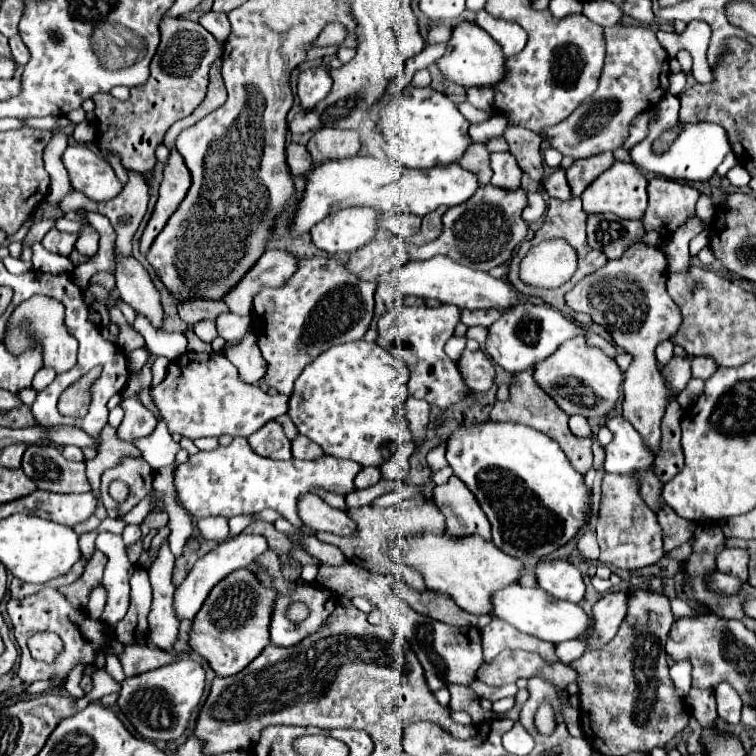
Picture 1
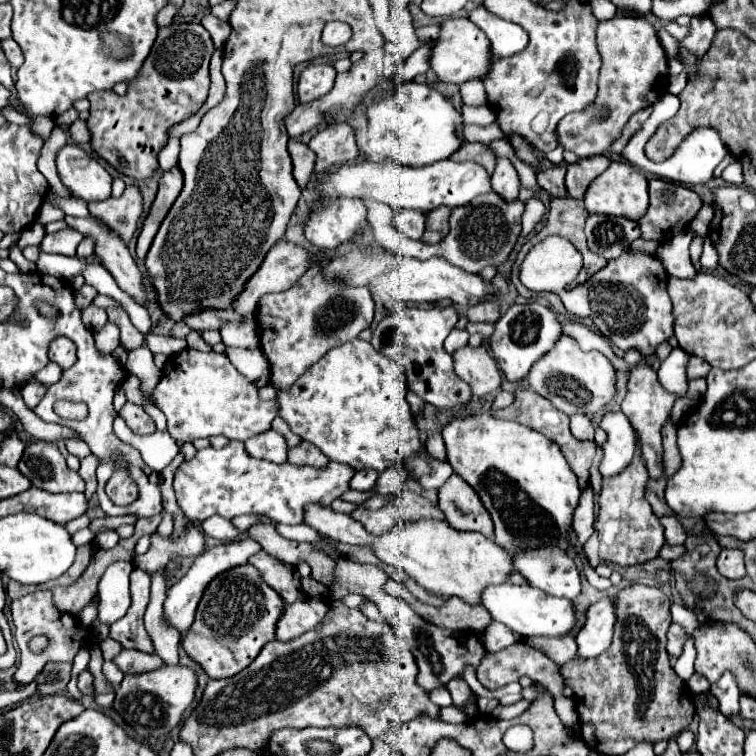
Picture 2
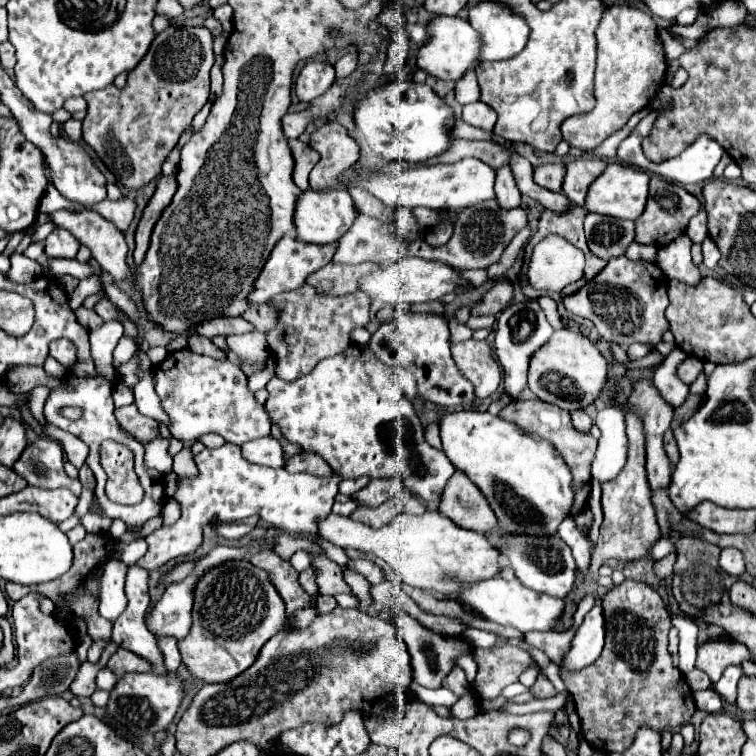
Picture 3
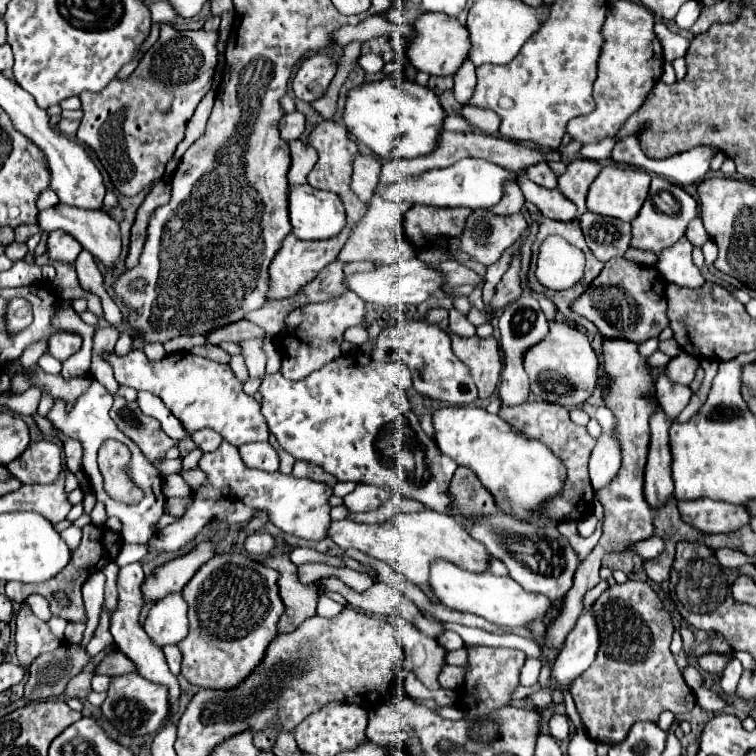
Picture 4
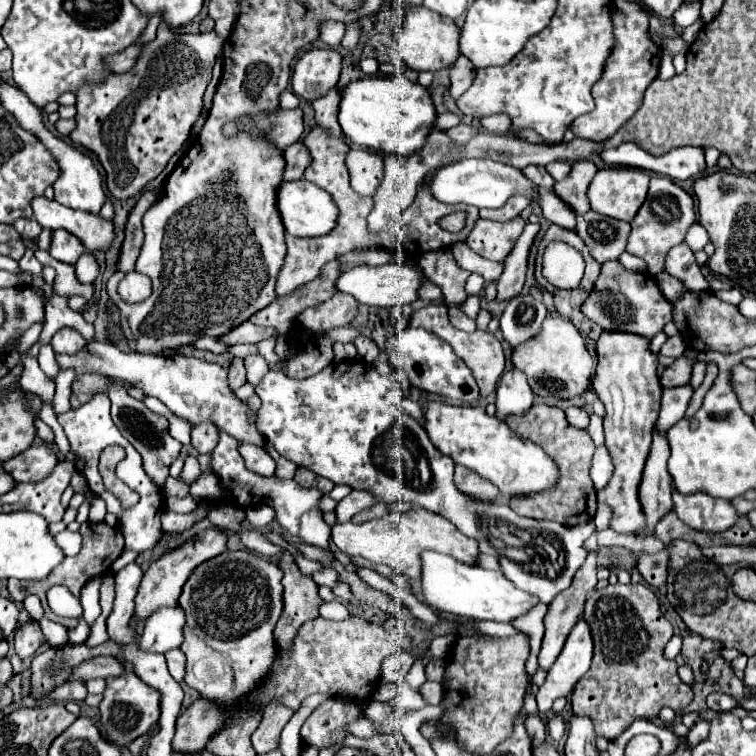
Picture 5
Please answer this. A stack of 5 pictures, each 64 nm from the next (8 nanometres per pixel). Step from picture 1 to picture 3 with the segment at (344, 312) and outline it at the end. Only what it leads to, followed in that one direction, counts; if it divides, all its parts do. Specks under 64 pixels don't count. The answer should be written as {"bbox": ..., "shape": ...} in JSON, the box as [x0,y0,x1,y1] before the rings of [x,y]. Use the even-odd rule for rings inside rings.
{"bbox":[268,284,370,380],"shape":[[[304,284],[294,292],[280,294],[270,300],[280,310],[280,320],[274,330],[268,332],[268,346],[276,358],[276,376],[282,380],[298,380],[314,370],[314,366],[342,352],[350,344],[350,330],[366,326],[370,316],[370,300],[364,292],[352,292],[344,296],[318,296],[312,286]]]}

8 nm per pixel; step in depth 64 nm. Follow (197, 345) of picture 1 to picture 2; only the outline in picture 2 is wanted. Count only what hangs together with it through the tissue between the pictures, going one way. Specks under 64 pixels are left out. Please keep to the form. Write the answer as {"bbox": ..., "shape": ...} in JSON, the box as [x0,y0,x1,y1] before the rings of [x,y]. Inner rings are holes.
{"bbox":[186,332,212,352],"shape":[[[190,332],[186,336],[186,342],[188,342],[188,348],[194,348],[194,350],[200,350],[200,352],[212,352],[212,346],[204,342],[204,338],[198,334],[198,332]]]}

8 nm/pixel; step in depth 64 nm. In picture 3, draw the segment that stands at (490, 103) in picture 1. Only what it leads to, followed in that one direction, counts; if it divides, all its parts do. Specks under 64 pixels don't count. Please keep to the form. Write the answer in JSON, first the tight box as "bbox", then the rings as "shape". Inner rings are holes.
{"bbox":[456,70,480,104],"shape":[[[470,70],[466,72],[466,76],[462,76],[462,80],[456,82],[456,100],[460,104],[470,104],[470,102],[476,102],[478,98],[480,98],[480,88],[478,88],[474,70]]]}

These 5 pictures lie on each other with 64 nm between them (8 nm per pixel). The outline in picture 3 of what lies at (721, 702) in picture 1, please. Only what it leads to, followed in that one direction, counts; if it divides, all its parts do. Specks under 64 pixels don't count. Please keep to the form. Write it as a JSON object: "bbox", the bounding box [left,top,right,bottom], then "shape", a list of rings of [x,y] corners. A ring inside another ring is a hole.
{"bbox":[714,666,742,704],"shape":[[[730,666],[730,668],[724,670],[722,678],[714,684],[714,690],[716,690],[726,702],[730,702],[730,704],[736,702],[736,684],[738,684],[740,676],[742,676],[740,666]]]}

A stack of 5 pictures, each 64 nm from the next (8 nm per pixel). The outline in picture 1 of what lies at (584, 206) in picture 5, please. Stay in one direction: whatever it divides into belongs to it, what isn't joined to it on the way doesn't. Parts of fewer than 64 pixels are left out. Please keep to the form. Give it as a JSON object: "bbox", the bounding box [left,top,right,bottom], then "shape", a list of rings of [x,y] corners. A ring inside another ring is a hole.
{"bbox":[566,152,614,196],"shape":[[[612,152],[606,154],[598,154],[592,156],[590,160],[576,160],[568,170],[566,170],[566,178],[572,190],[572,196],[580,196],[592,180],[596,180],[604,170],[608,170],[614,162]]]}

